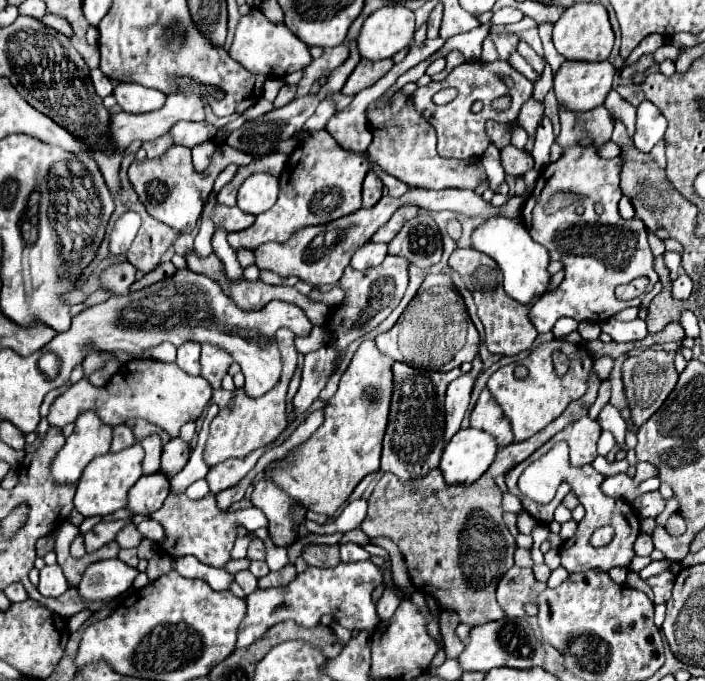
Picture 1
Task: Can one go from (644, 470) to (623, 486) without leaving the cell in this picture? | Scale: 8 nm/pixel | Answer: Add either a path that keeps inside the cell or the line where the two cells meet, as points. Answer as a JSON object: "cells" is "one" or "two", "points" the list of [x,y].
{"cells":"two","points":[[633,478],[633,481],[635,483],[640,484],[649,478],[658,476]]}

